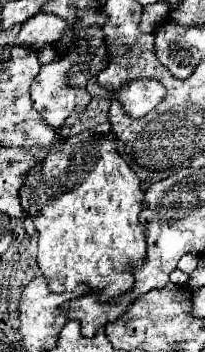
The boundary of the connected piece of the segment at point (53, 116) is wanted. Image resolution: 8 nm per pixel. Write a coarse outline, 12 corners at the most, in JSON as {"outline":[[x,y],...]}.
{"outline":[[71,53],[43,65],[31,87],[33,107],[59,129],[91,101],[71,89],[67,71],[89,61]]}

